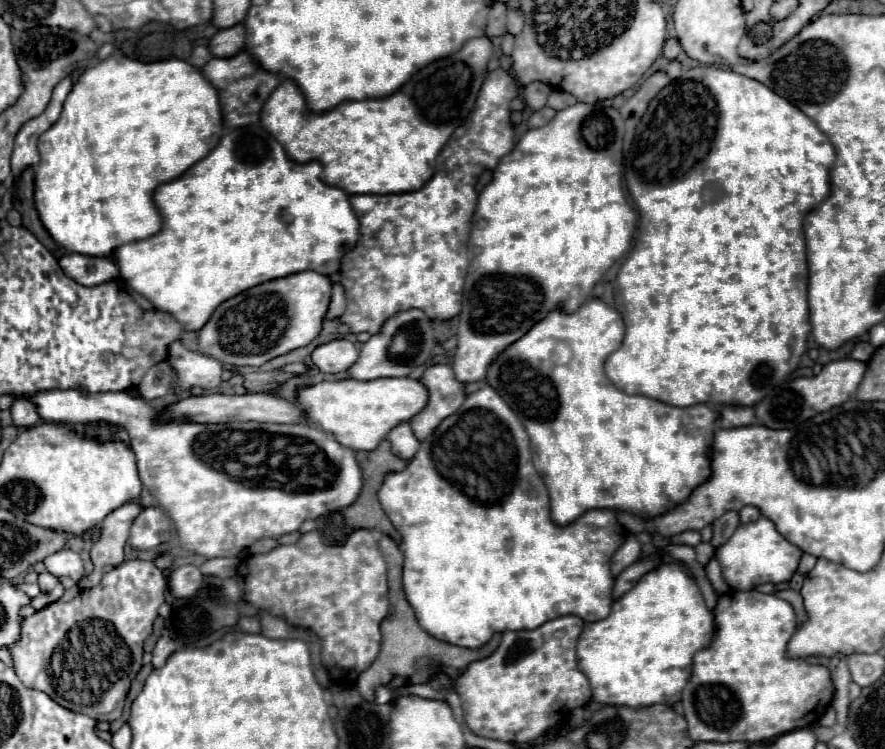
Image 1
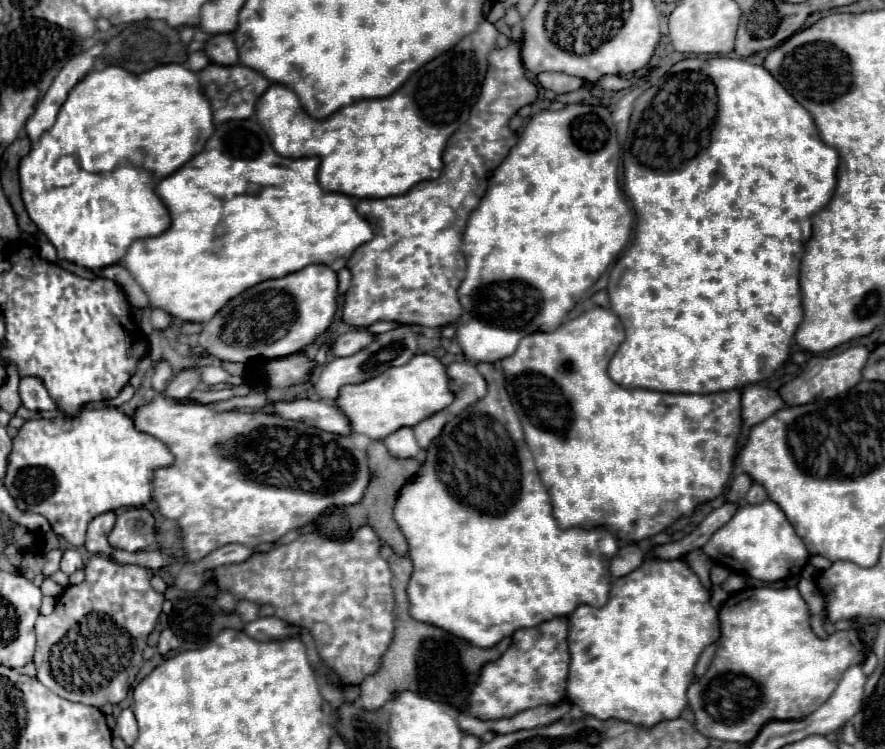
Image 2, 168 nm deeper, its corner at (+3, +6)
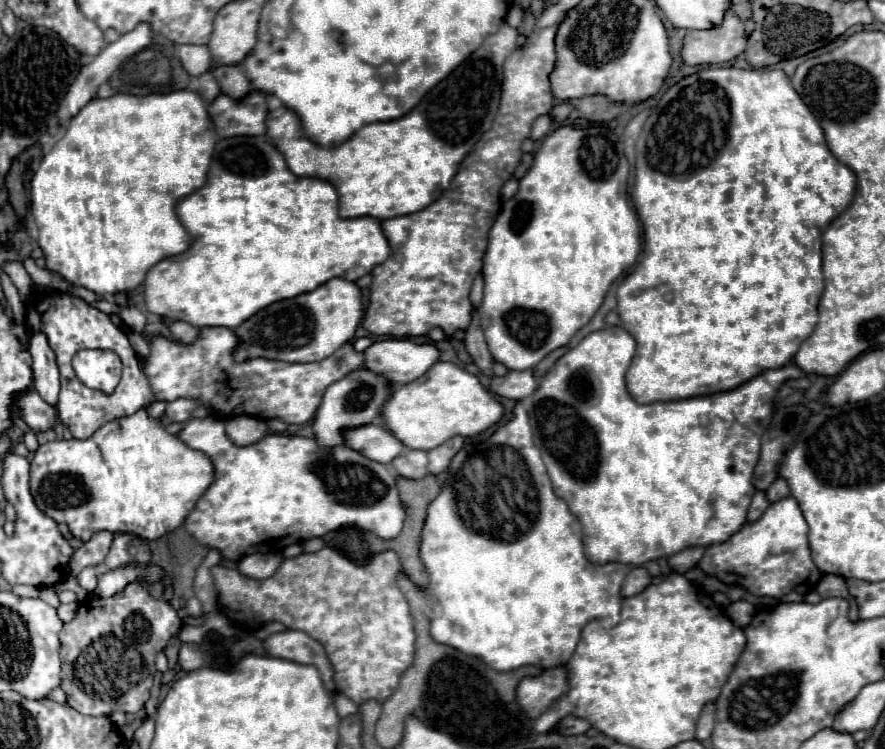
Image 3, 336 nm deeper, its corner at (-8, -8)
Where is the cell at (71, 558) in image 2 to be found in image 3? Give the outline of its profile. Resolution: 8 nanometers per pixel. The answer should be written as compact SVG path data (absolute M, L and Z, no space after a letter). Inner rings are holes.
M83 568L77 574L77 582L81 584L81 588L85 588L87 592L93 592L97 586L97 570L95 568Z

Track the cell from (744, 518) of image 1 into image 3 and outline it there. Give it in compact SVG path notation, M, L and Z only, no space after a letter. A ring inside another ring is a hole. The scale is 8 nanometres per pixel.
M777 478L777 480L769 486L769 490L767 490L767 500L769 500L769 502L783 500L783 498L787 498L787 496L789 496L789 486L787 486L787 482L785 482L783 478Z

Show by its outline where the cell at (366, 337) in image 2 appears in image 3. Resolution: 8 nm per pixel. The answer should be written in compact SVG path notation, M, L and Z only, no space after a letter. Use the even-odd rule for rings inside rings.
M377 340L365 352L365 368L387 376L393 384L409 384L423 376L437 360L439 350L411 340Z

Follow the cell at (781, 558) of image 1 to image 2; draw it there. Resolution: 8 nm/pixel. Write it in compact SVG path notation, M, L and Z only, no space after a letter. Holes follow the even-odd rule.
M764 500L762 504L744 504L734 514L734 518L702 546L702 552L718 566L724 566L736 574L748 574L764 582L800 574L810 556L782 508L772 500Z

